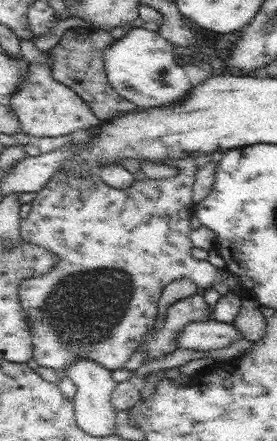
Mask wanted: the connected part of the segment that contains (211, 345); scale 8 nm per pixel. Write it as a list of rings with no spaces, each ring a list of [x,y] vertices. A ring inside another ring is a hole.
[[[215,320],[197,321],[187,325],[180,335],[180,348],[191,350],[219,350],[231,342],[241,340],[243,334],[233,323]]]

